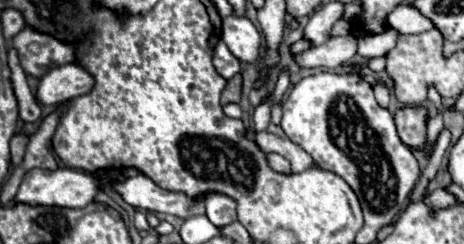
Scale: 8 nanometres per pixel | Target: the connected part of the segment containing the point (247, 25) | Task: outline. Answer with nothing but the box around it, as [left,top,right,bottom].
[222,16,260,62]

